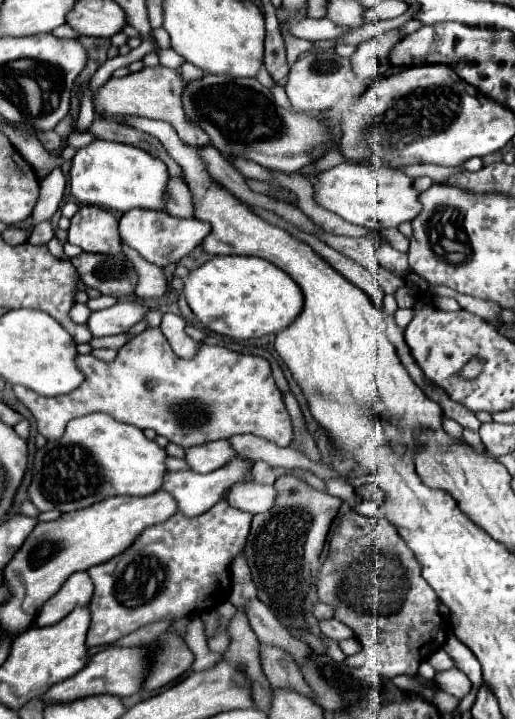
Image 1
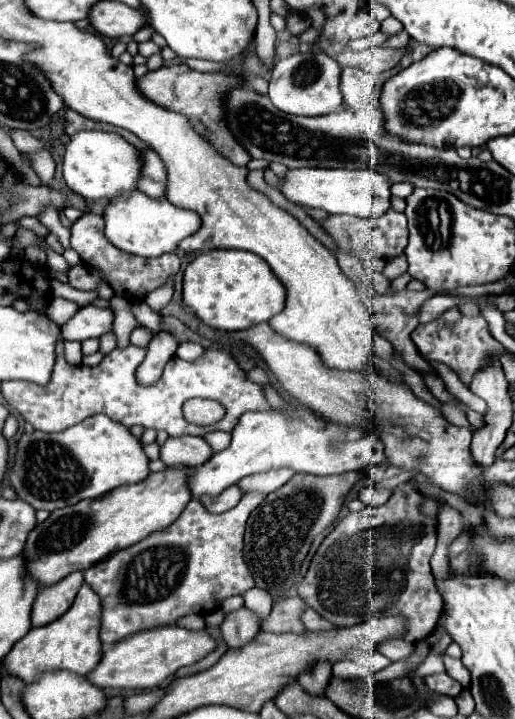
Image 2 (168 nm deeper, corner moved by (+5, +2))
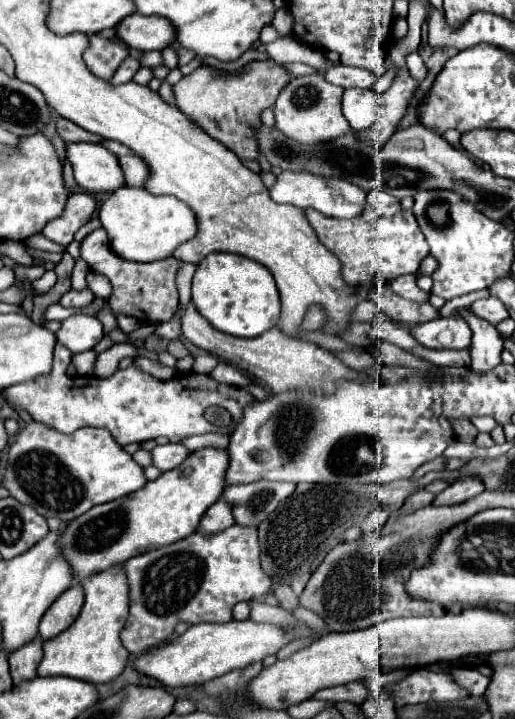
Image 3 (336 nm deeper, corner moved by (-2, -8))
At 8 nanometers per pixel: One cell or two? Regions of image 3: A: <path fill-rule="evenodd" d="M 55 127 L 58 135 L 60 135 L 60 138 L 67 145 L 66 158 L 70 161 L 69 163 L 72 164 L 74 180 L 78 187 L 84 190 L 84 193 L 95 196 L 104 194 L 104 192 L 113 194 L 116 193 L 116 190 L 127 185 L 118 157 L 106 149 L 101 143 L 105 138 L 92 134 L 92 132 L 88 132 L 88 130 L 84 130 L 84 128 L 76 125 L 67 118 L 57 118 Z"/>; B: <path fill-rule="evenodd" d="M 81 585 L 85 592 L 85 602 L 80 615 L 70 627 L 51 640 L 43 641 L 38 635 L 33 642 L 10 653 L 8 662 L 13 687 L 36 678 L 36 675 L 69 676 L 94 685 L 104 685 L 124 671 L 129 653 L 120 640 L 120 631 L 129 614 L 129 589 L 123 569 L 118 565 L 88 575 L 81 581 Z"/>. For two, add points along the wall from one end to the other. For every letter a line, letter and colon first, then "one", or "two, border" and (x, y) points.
A: two, border (100, 143), (79, 141), (70, 142), (67, 145)
B: two, border (43, 641), (41, 644), (41, 658), (36, 666), (37, 674)

